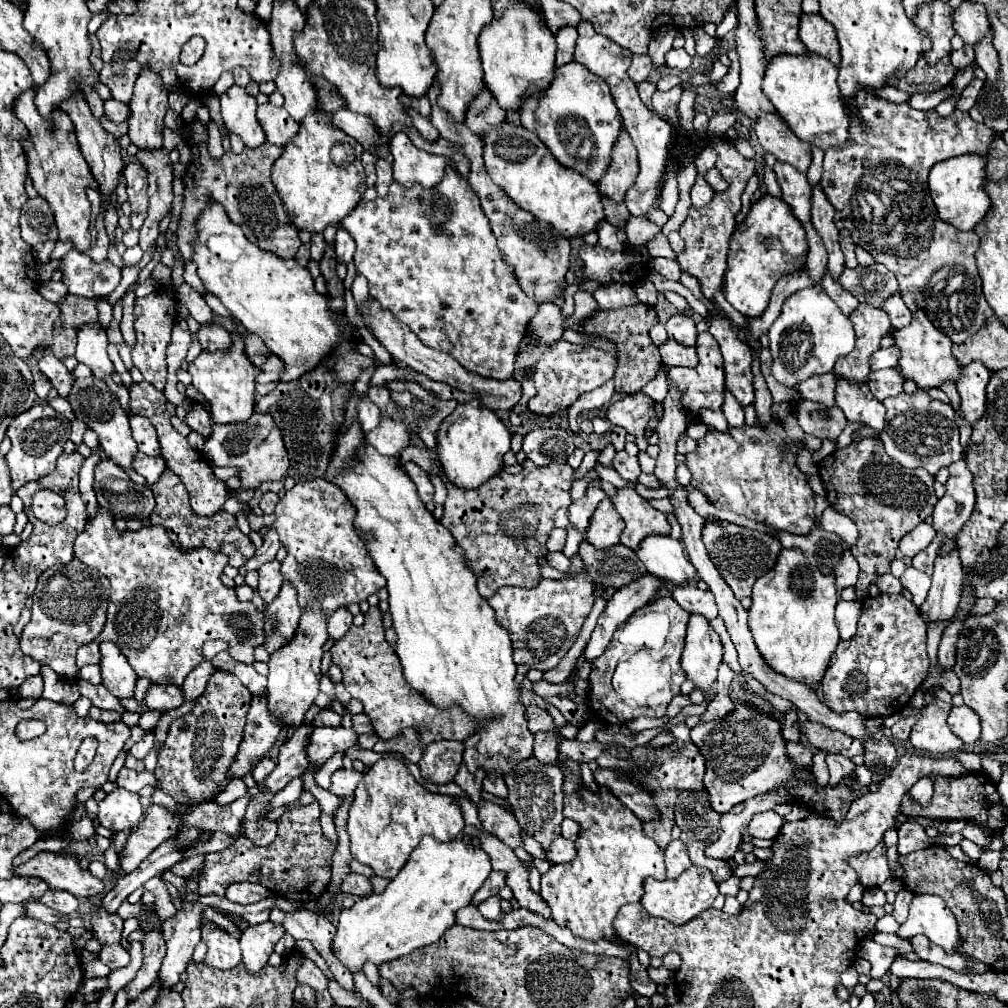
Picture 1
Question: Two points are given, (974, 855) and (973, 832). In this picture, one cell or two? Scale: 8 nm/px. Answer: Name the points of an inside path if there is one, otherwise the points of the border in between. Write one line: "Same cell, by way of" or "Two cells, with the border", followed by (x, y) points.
Two cells, with the border (964, 839), (974, 842), (975, 844), (977, 844), (977, 846), (980, 846), (984, 850)

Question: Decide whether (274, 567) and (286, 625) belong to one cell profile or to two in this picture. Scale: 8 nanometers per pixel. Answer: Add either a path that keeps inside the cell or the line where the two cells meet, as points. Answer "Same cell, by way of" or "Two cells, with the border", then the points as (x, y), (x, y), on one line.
Two cells, with the border (266, 605), (270, 604), (277, 597), (277, 594), (279, 594), (279, 592), (281, 591), (281, 586), (283, 585), (283, 582), (285, 580)

